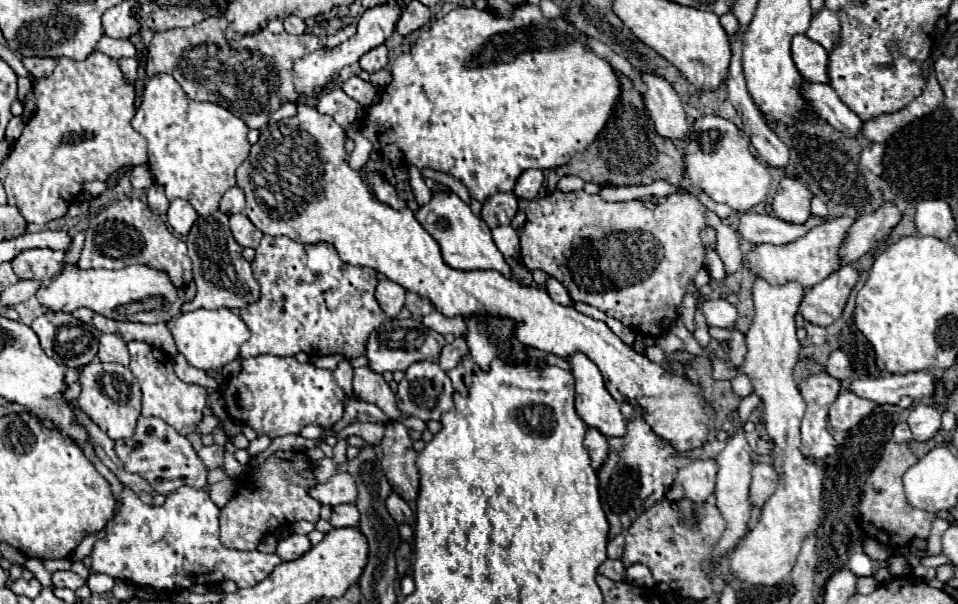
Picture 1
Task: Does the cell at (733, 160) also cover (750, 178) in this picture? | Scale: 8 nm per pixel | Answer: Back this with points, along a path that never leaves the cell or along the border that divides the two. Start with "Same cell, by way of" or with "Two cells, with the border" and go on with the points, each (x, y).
Same cell, by way of (741, 169)

